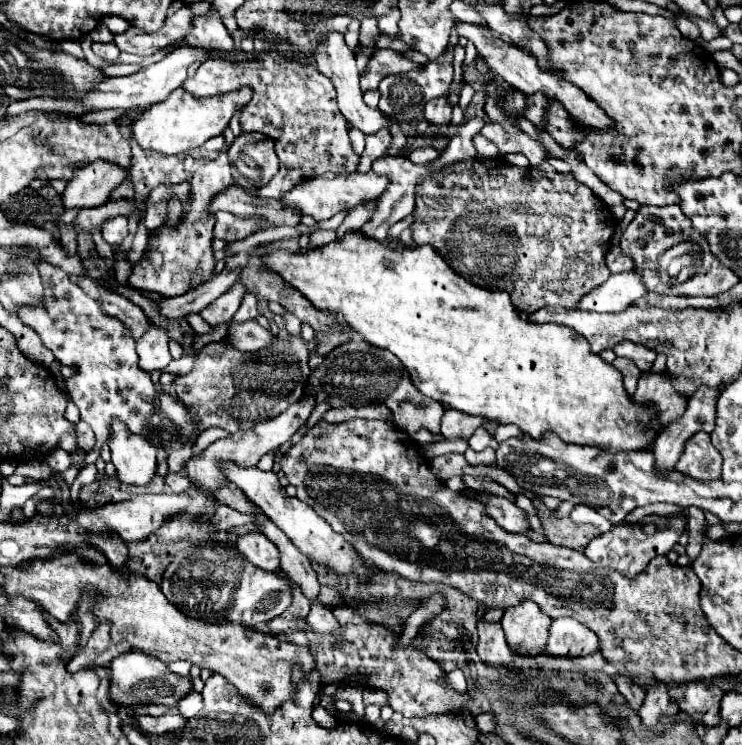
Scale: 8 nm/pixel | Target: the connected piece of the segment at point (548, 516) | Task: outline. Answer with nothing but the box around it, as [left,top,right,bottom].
[533,498,601,552]

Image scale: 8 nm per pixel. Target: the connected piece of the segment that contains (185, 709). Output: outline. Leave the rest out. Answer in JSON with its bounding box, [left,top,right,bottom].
[179,692,203,718]

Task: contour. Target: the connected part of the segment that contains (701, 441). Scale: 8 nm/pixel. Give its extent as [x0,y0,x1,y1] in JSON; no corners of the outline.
[675,432,721,480]

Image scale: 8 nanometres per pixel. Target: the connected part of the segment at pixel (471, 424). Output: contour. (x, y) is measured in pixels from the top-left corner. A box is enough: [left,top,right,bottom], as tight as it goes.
[441,408,483,440]

